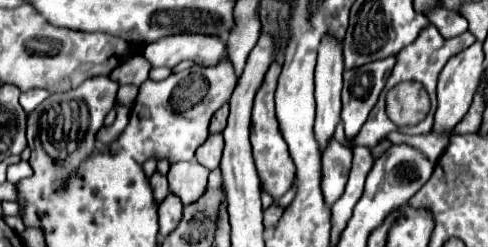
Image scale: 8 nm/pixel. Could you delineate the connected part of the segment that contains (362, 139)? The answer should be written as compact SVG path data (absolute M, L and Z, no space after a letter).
M383 92L381 100L377 102L373 112L369 114L369 118L363 124L361 132L357 136L353 136L353 140L347 140L347 142L351 146L367 146L367 148L371 148L379 140L383 140L391 130L399 130L399 126L395 122L391 122L387 112L385 112L385 92Z

